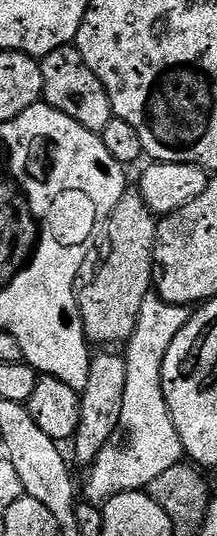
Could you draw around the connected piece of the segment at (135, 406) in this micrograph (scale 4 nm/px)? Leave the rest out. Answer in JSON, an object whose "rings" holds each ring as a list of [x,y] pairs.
{"rings":[[[149,294],[146,302],[142,302],[134,334],[128,339],[122,352],[126,360],[126,398],[122,402],[120,427],[123,435],[128,435],[128,441],[125,444],[119,442],[107,444],[102,454],[98,454],[96,461],[87,469],[88,481],[82,484],[82,496],[87,503],[103,506],[115,496],[139,493],[147,489],[154,478],[160,477],[166,470],[185,459],[182,438],[178,438],[178,430],[174,426],[174,418],[170,418],[170,406],[166,406],[162,390],[162,362],[166,362],[166,350],[170,350],[170,342],[178,338],[182,326],[186,326],[189,315],[189,309],[185,305],[171,304],[155,294]]]}

